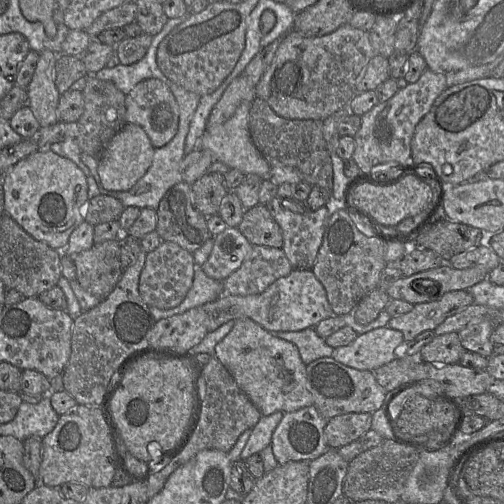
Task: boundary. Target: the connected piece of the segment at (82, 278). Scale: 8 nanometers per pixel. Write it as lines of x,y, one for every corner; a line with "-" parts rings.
108,240
69,255
76,267
76,280
89,294
105,299
120,280
123,269
118,240

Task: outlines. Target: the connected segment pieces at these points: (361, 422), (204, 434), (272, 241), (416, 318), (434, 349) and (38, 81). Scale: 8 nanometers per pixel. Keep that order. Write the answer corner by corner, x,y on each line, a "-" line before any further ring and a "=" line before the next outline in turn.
348,413
333,417
325,426
325,441
328,449
339,449
358,440
371,429
372,414
=
214,356
203,368
202,377
205,380
205,394
202,392
202,411
197,429
183,452
164,469
149,478
147,482
148,500
163,489
169,476
177,468
191,460
199,451
229,452
240,435
247,429
252,429
262,416
254,404
239,389
231,374
=
258,204
245,210
237,228
252,245
274,248
282,248
283,246
281,228
266,205
=
467,290
450,291
435,301
415,304
411,311
391,317
387,327
400,331
404,342
410,342
424,331
433,331
446,318
473,303
=
451,332
435,335
421,348
417,359
434,364
454,364
458,363
464,351
458,333
=
50,50
39,54
33,78
27,87
28,107
41,128
58,122
57,106
60,94
54,84
54,68
58,55

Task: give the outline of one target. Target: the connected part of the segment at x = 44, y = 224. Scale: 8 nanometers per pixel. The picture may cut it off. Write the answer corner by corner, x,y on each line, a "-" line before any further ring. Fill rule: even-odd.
40,148
20,160
3,176
4,214
9,215
26,233
50,248
64,251
74,229
84,221
84,209
88,203
88,184
83,172
75,163
46,148

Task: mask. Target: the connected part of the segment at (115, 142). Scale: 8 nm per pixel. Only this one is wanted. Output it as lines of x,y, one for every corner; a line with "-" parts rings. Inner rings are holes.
126,123
104,148
98,159
98,175
108,191
127,191
143,177
152,164
155,148
144,130
137,124

